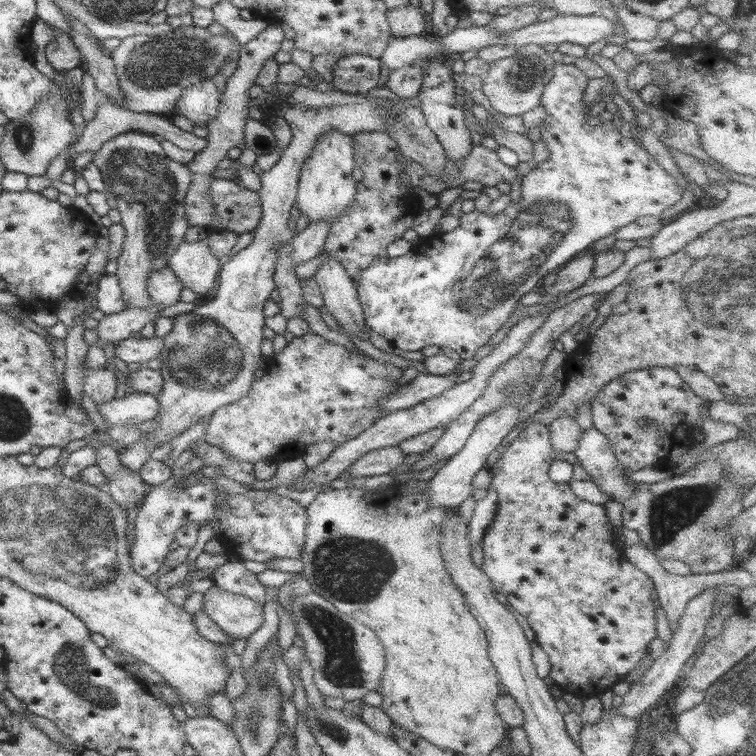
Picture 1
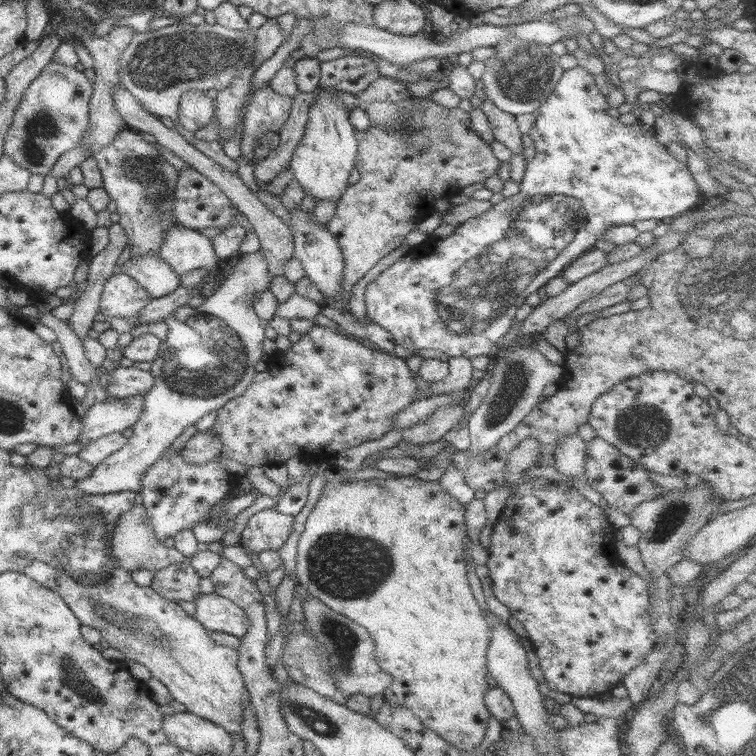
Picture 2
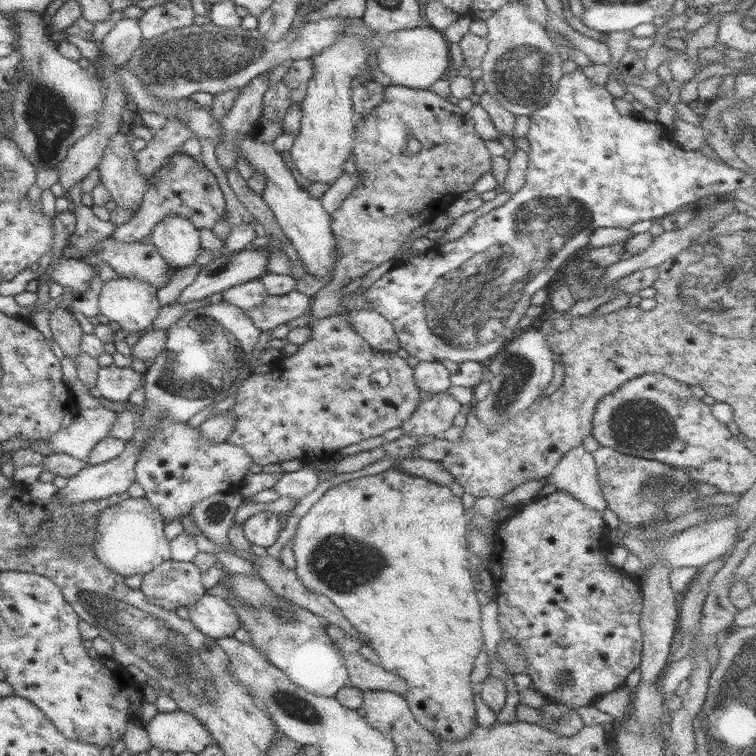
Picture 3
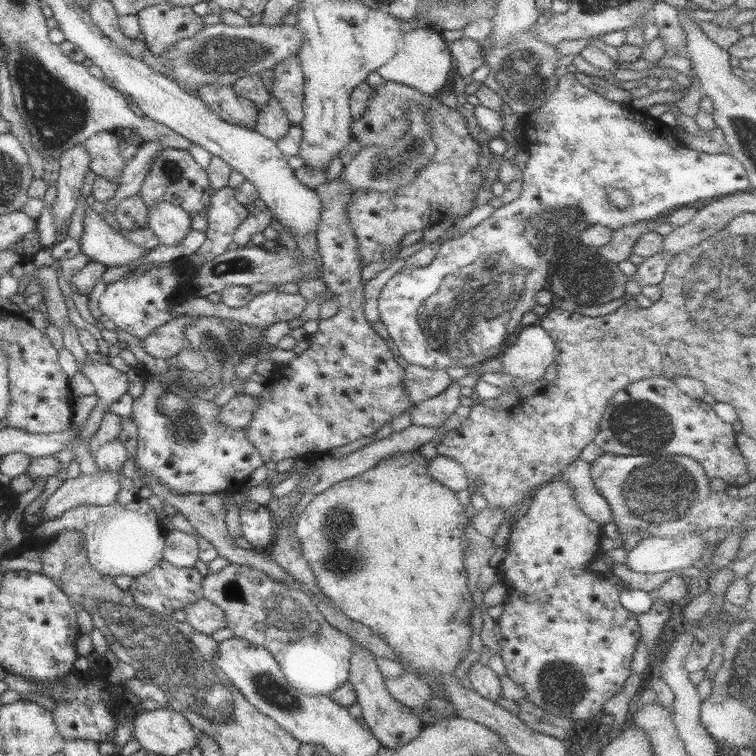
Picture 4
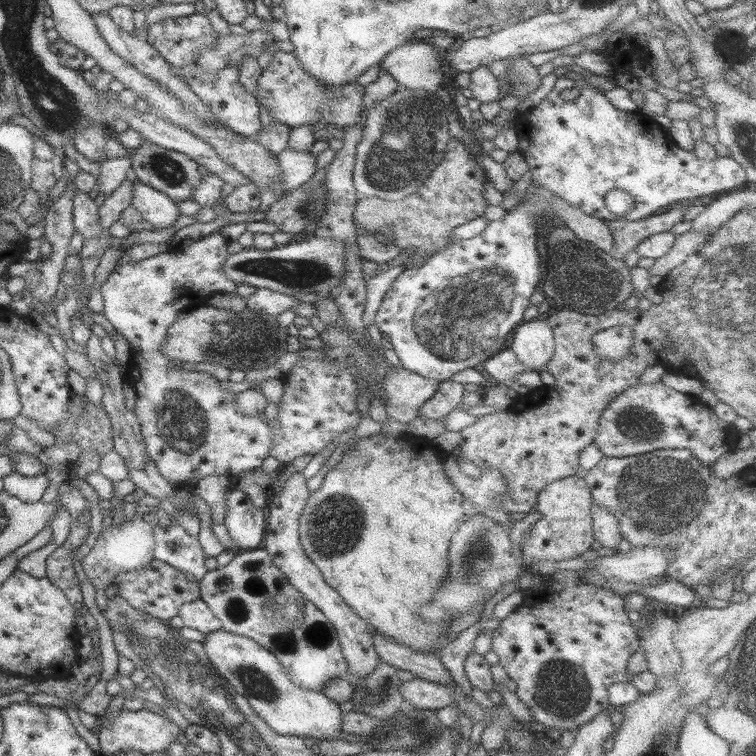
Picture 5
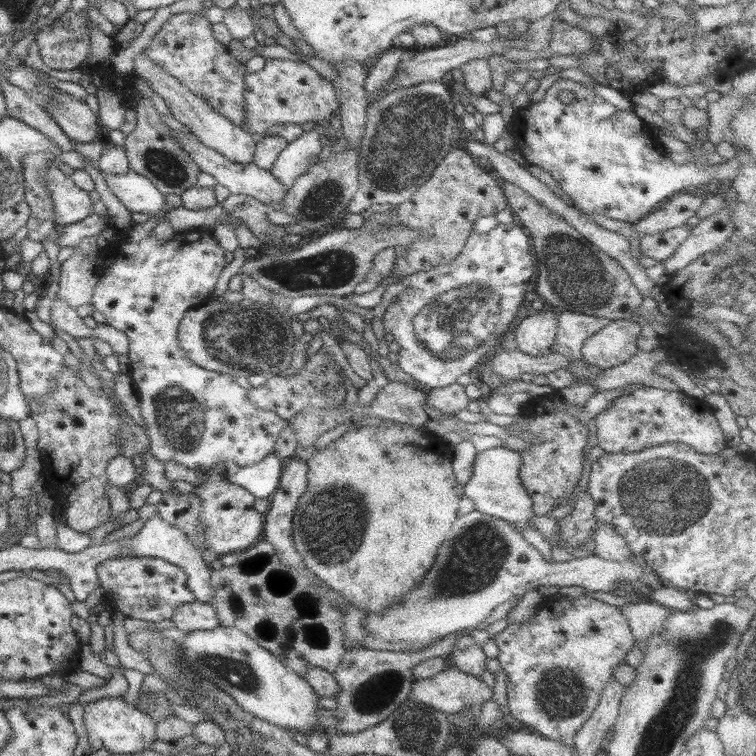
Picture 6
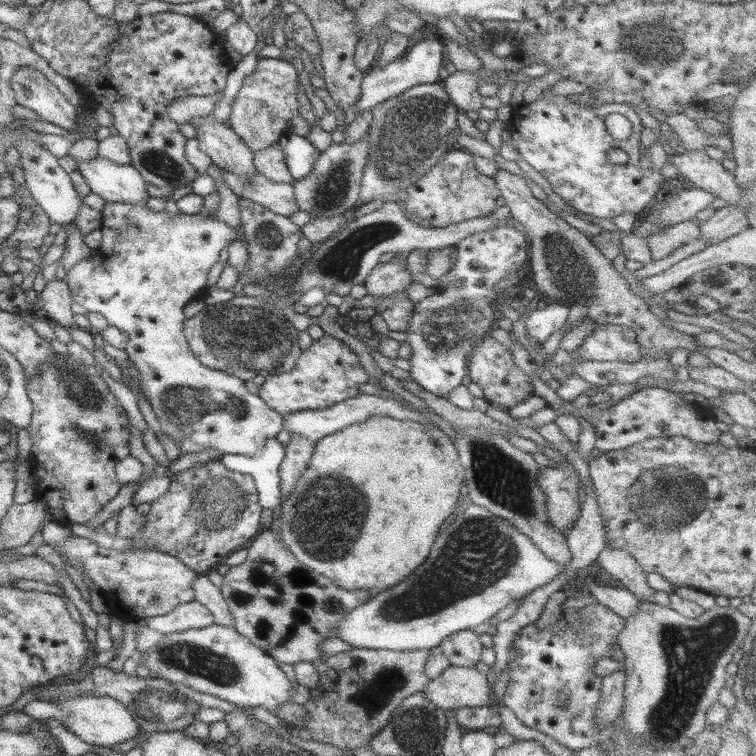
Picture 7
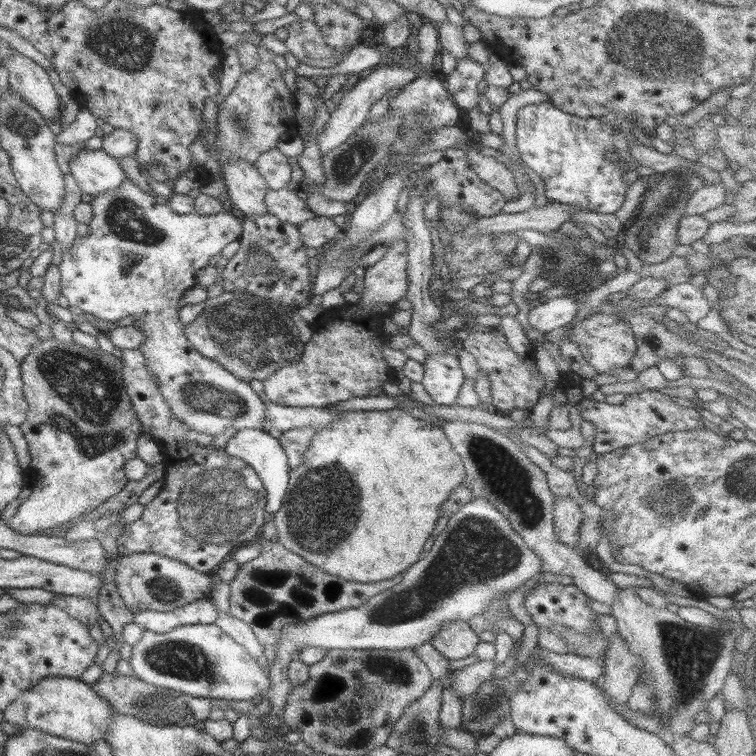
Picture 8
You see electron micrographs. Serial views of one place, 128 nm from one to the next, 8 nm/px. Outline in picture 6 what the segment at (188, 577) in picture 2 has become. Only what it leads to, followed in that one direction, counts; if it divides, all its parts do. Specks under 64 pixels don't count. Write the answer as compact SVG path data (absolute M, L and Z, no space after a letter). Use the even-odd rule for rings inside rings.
M114 558L102 562L95 572L99 583L106 589L106 600L117 606L126 617L148 622L170 620L180 605L197 601L196 596L188 589L187 574L161 559Z

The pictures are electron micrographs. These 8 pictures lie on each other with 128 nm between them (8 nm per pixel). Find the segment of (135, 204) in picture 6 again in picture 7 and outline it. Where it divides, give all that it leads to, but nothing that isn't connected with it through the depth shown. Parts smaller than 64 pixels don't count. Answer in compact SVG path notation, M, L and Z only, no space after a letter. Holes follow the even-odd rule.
M98 155L90 161L78 162L78 172L87 180L91 192L107 202L128 202L128 204L153 202L148 194L148 184L142 179L140 172L131 164L120 166L120 164L114 164L114 162Z

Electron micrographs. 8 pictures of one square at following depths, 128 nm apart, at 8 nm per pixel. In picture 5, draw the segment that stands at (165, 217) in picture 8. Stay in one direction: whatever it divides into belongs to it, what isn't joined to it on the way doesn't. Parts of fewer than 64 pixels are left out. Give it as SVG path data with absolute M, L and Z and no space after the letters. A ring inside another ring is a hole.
M214 231L192 243L183 253L164 252L116 266L101 287L104 315L118 334L126 338L133 352L134 358L129 367L133 370L133 387L137 394L134 412L146 442L147 454L157 464L159 473L171 484L184 482L189 486L194 480L218 474L241 476L242 472L260 468L263 460L270 455L272 428L262 415L240 414L236 410L236 393L223 388L210 373L181 369L182 362L162 354L168 328L177 320L180 311L189 310L216 293L237 295L236 283L220 270L220 265L230 256L226 242L220 231Z

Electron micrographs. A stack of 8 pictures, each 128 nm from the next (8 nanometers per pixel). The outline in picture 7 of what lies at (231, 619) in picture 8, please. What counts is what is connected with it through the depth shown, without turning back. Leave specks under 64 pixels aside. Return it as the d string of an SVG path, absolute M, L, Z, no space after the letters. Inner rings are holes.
M198 574L196 581L193 583L195 591L194 601L205 606L213 615L214 623L217 625L234 627L234 618L228 610L228 605L222 597L219 590L206 574Z

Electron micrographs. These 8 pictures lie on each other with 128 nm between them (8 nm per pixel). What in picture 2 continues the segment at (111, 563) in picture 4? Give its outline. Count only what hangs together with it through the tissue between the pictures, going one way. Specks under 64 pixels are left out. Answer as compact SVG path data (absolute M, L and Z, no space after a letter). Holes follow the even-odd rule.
M132 506L128 512L119 517L115 527L111 543L112 557L120 562L120 567L129 573L146 569L150 572L167 568L174 564L187 562L182 552L176 549L166 548L162 543L156 541L153 534L153 525L149 522L144 506Z

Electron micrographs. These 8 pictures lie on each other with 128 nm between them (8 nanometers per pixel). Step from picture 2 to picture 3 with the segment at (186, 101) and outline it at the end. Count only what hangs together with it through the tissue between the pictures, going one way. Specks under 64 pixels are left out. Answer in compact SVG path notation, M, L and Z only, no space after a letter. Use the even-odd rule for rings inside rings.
M170 116L162 130L153 131L153 138L146 147L136 153L136 169L139 174L154 174L158 172L167 158L175 150L194 137L192 130L185 124L185 120Z

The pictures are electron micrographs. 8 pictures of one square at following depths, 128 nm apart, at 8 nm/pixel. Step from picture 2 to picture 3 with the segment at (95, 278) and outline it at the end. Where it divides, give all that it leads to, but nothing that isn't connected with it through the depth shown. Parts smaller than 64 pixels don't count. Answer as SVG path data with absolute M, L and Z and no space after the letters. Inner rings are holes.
M176 151L156 172L152 189L143 195L139 209L130 221L116 226L111 238L116 242L139 242L144 236L152 234L158 222L162 222L168 214L178 214L188 218L197 229L209 228L222 218L225 212L225 199L214 174L202 163L186 153Z

